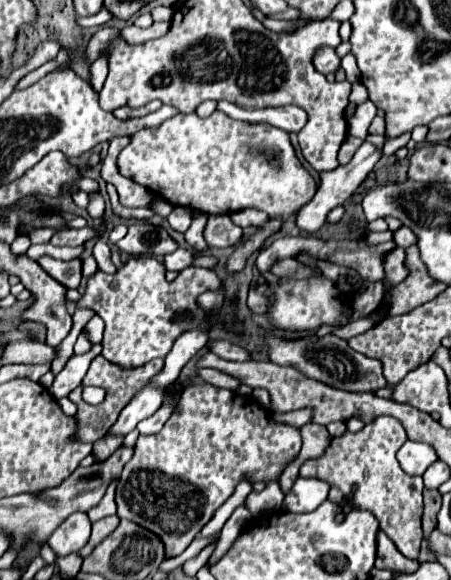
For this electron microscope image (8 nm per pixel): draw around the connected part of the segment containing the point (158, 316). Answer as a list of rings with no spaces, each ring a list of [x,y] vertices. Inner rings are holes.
[[[144,255],[128,259],[112,275],[96,271],[88,279],[84,295],[76,301],[76,307],[92,309],[106,323],[102,357],[110,363],[130,369],[142,367],[150,359],[164,359],[174,339],[186,331],[186,327],[194,327],[194,319],[198,319],[198,307],[194,307],[194,299],[202,291],[218,287],[220,283],[212,269],[202,267],[182,269],[172,283],[164,279],[164,273],[166,271],[160,261]]]

